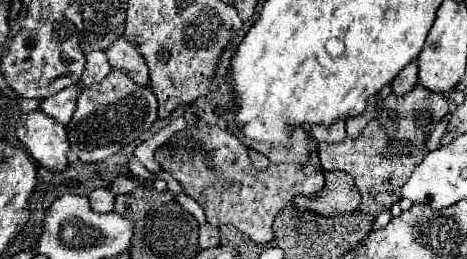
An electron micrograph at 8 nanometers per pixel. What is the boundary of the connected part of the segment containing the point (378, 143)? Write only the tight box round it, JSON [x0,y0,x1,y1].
[319,85,449,221]

